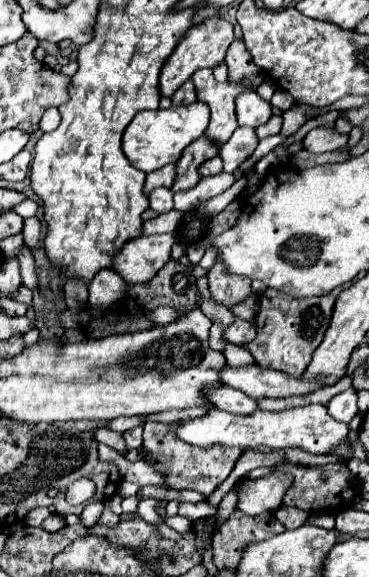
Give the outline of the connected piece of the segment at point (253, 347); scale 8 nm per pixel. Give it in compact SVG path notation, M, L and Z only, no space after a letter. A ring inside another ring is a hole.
M352 283L336 287L336 291L322 297L296 297L296 299L276 289L266 289L260 295L260 309L256 315L256 339L244 343L242 347L252 353L256 365L282 371L288 377L300 377L308 367L312 353L322 343L322 337L330 325L336 297L350 285Z

